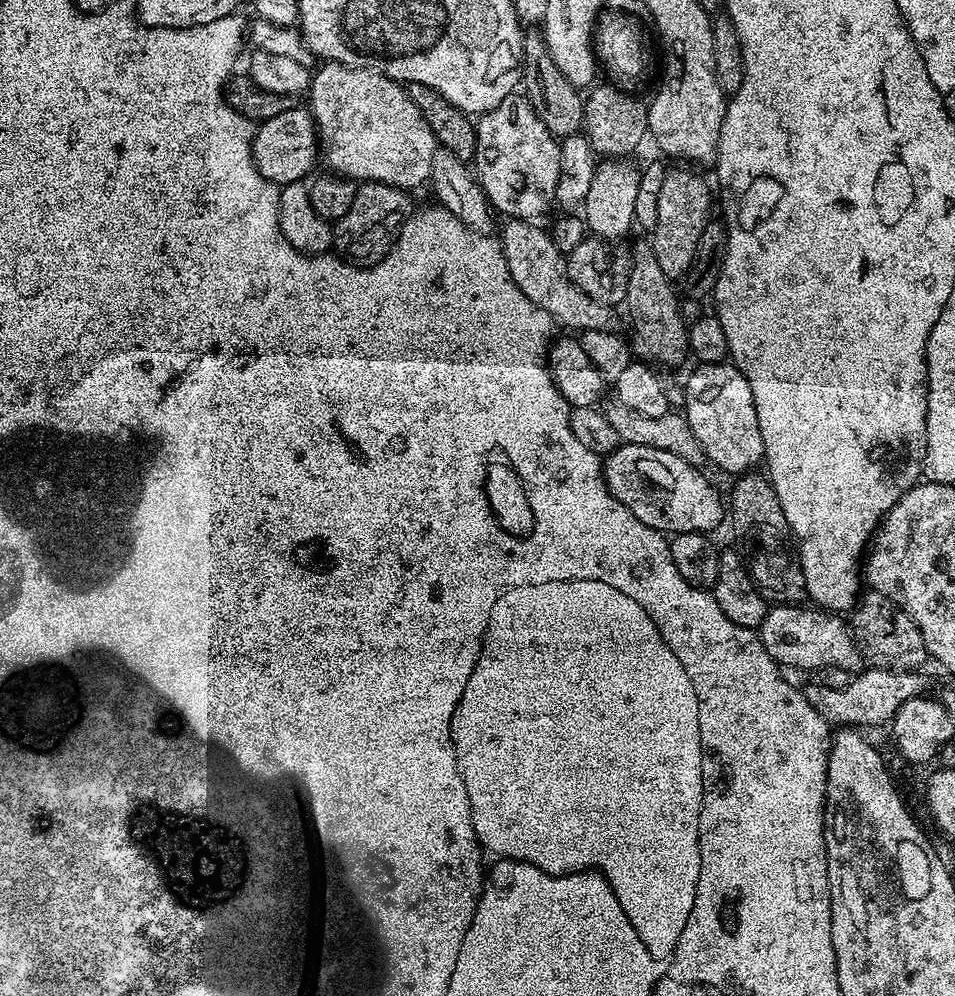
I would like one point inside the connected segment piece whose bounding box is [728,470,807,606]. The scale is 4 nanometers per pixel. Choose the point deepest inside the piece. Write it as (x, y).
(761, 535)

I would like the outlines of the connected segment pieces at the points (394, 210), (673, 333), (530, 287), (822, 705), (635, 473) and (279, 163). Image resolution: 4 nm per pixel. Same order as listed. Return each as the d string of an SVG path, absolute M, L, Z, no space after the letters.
M378 180L361 183L354 194L350 210L346 210L344 217L338 221L334 232L335 251L356 268L369 268L377 264L388 253L389 245L364 244L368 240L368 232L373 232L376 236L383 232L395 233L413 211L412 200L408 196L411 195L405 189L395 188Z
M647 239L640 240L630 251L632 269L626 282L626 294L623 307L628 308L628 316L632 319L632 328L640 339L640 344L657 360L657 365L665 364L668 368L676 368L684 359L689 359L688 324L680 313L680 304L676 301L673 281L662 274L662 266L658 266L658 258L654 254L651 243Z
M507 219L500 233L507 269L515 284L540 309L546 310L553 319L570 327L576 332L590 329L605 329L604 316L608 312L605 307L598 306L586 293L569 278L568 261L565 253L558 250L551 233L538 227L537 223L526 220Z
M865 667L855 673L844 689L831 688L828 684L812 684L806 688L809 702L822 714L825 720L836 726L855 726L860 730L876 728L879 724L887 725L895 718L902 702L921 695L928 680L923 671L895 672L885 668Z
M621 443L608 453L602 471L608 492L614 499L622 502L638 522L665 534L708 534L711 528L719 526L720 519L725 519L725 509L720 509L720 496L715 486L700 473L701 469L666 450Z
M289 106L274 118L263 121L256 129L256 137L252 140L252 157L256 169L271 184L283 186L290 182L298 182L307 177L307 172L316 164L316 155L322 152L320 137L316 131L316 119L307 107Z

